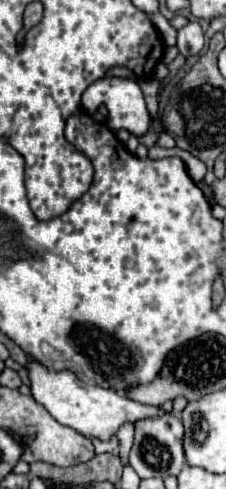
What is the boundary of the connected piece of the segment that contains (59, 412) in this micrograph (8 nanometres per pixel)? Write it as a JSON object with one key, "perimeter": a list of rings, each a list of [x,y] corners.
{"perimeter":[[[32,361],[28,367],[28,375],[32,381],[30,389],[32,389],[34,399],[60,425],[66,425],[66,427],[70,427],[70,429],[74,429],[86,437],[96,437],[100,441],[110,441],[124,423],[136,423],[142,419],[152,419],[152,417],[160,417],[164,413],[160,407],[142,405],[138,401],[132,401],[126,395],[116,393],[114,389],[102,389],[98,385],[88,385],[88,383],[80,381],[72,371],[50,373],[42,365]]]}

